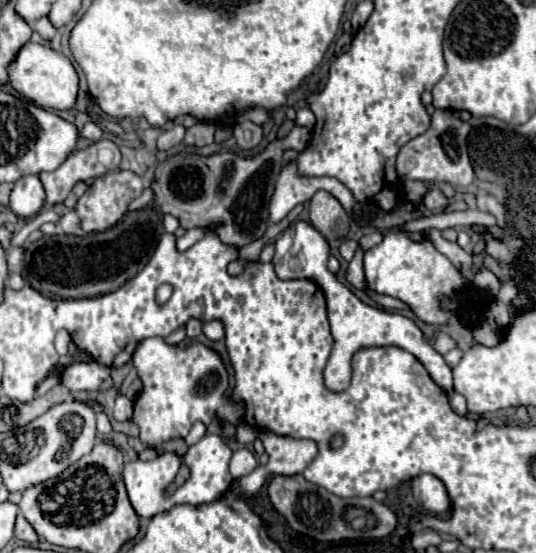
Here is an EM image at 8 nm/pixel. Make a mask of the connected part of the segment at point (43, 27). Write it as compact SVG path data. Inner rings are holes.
M46 16L34 22L34 30L36 30L40 36L44 36L46 40L50 40L50 38L56 34L56 28L50 24L50 20L48 20Z

